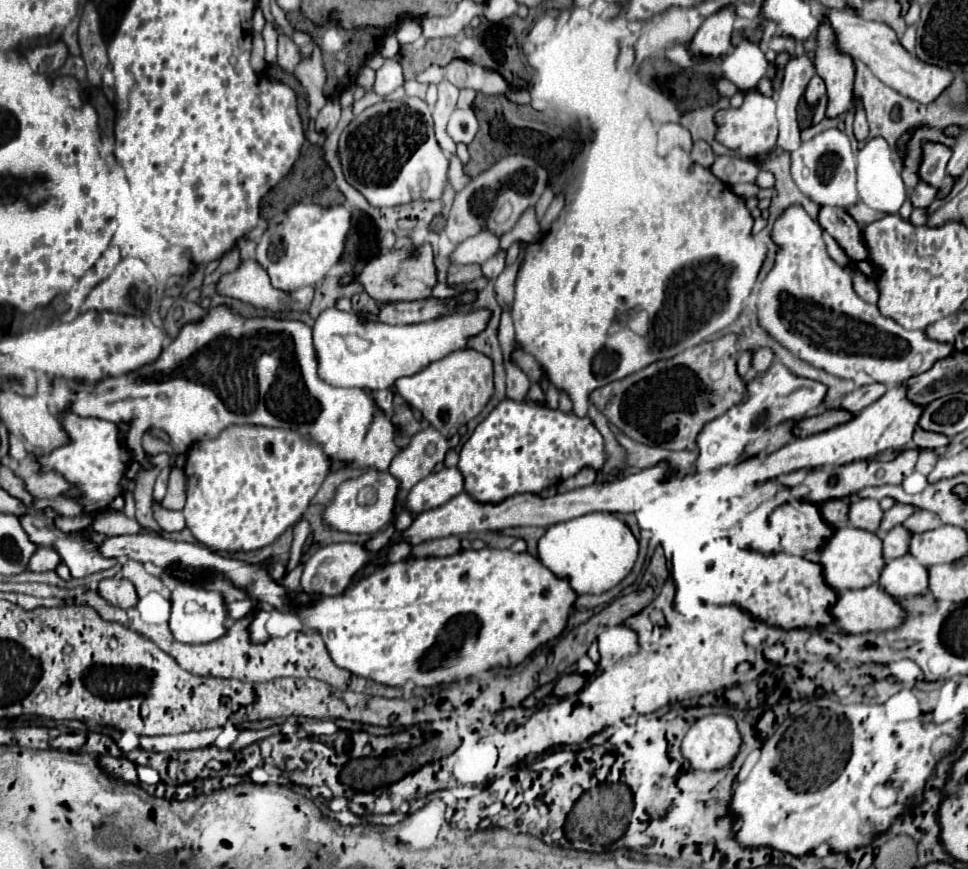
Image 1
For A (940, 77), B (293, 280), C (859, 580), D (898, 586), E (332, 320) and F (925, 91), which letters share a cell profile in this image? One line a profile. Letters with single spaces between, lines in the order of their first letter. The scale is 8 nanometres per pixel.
A F
B
C
D
E

